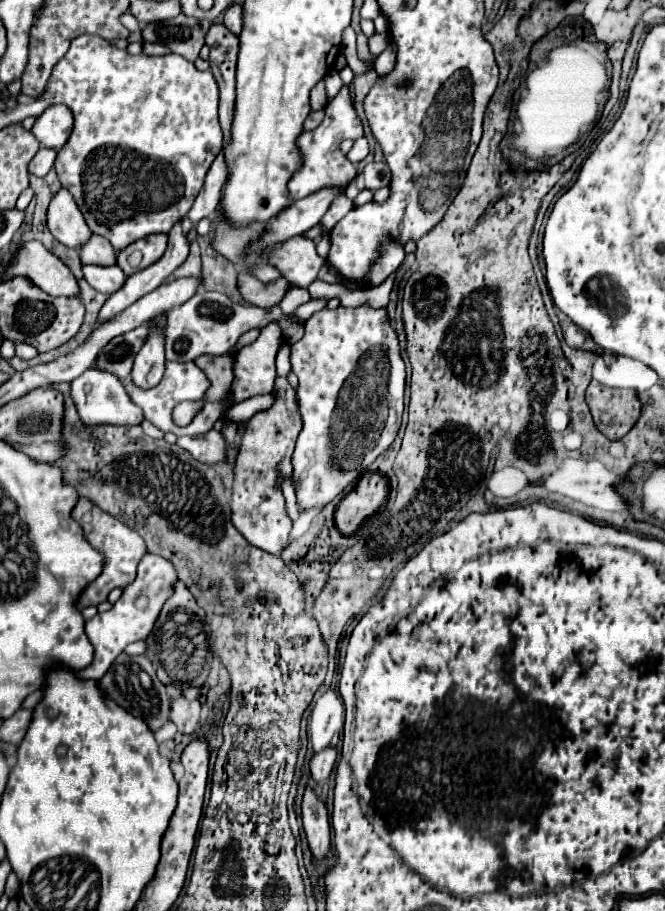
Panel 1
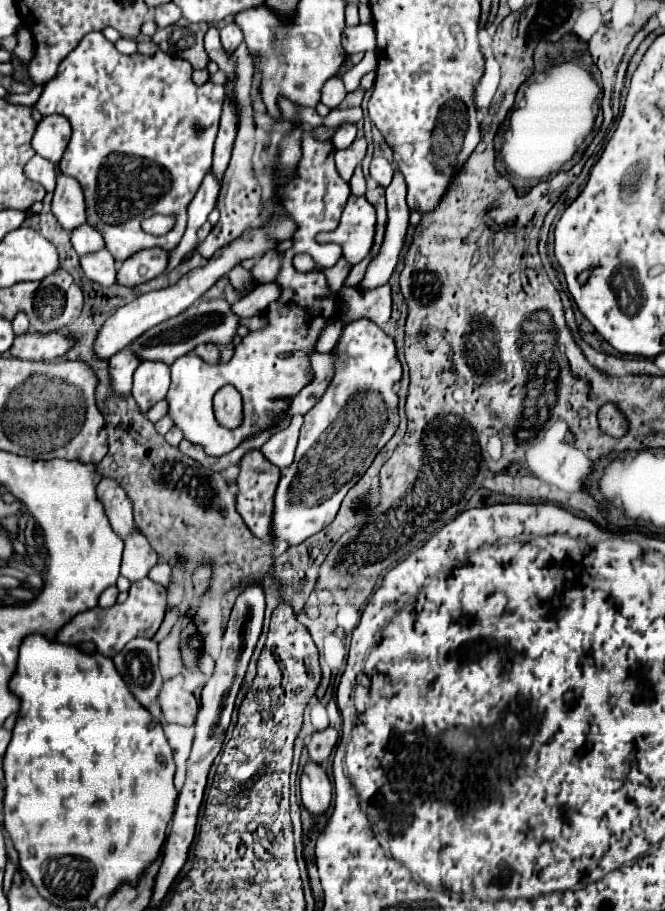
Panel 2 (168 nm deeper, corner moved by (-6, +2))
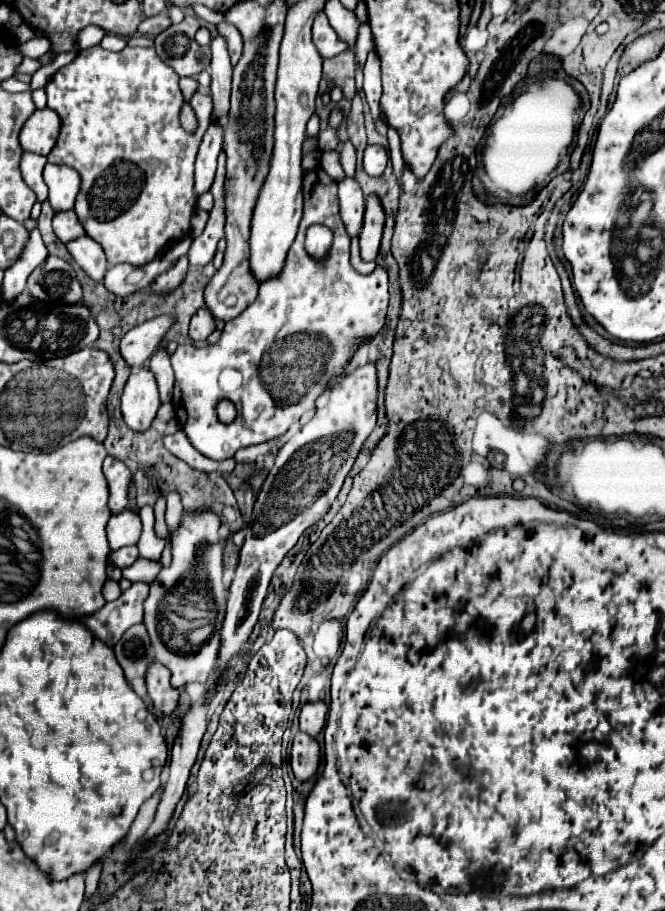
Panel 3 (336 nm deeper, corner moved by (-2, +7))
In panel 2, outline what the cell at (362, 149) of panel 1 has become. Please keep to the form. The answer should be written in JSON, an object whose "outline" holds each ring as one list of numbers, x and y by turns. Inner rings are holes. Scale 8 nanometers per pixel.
{"outline":[[356,139,348,149,342,149,342,151,336,151,336,167,338,167,338,173,350,181,356,165,362,163,362,159,366,157,366,139]]}

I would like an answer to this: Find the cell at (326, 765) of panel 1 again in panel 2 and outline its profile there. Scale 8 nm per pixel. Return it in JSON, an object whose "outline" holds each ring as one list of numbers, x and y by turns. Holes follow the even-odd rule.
{"outline":[[328,727,326,731,314,733,314,735,310,737,308,745,306,745,306,749,308,749,308,753,310,753,310,759,312,759,314,763,318,763,318,765,326,763,326,761,330,759,332,751,334,751,336,745,338,745,338,739,340,739,340,735,338,735,338,731,332,729,332,727]]}

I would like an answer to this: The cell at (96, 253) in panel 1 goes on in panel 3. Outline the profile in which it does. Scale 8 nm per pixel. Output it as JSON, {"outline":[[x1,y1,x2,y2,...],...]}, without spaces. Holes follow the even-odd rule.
{"outline":[[66,210,66,212,56,212,52,218,52,228,54,234,62,240,62,242,70,242,72,238,78,238,84,232,82,224,78,222,78,216,74,210]]}

